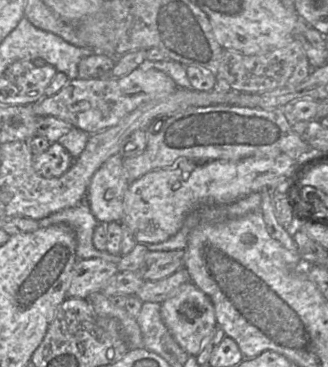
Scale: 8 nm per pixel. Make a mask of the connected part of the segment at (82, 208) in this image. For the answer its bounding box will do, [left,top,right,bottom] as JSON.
[40,199,122,264]

